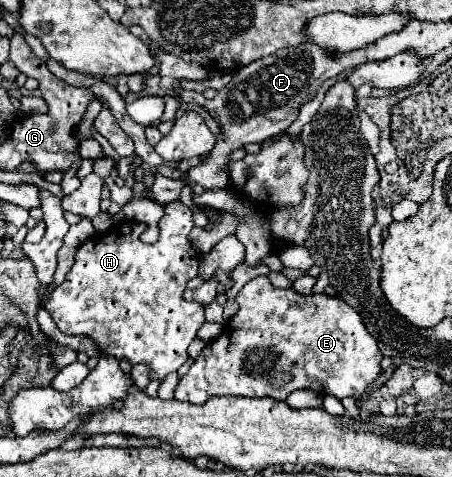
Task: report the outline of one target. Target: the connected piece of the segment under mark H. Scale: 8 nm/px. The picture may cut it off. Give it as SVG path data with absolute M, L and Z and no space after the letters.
M175 201L175 203L171 203L171 205L165 207L165 213L163 213L163 217L161 217L161 221L159 221L159 241L157 241L157 243L151 243L151 245L149 245L149 243L143 243L143 241L141 241L141 233L147 229L145 223L139 223L139 221L119 221L119 223L115 223L109 231L87 239L87 241L77 249L77 253L75 253L75 263L73 263L71 271L65 275L65 281L63 281L59 287L55 287L55 291L51 293L49 301L45 303L45 309L51 313L53 321L57 323L57 327L61 329L61 332L67 335L85 335L85 337L91 337L91 339L97 343L97 347L99 347L101 352L106 353L109 350L111 357L115 357L117 361L123 361L123 359L125 359L125 361L129 361L131 365L143 363L143 365L147 365L147 367L151 369L151 373L149 373L151 379L163 381L169 373L177 371L177 369L187 361L187 357L189 357L189 355L187 355L187 347L189 347L189 343L195 339L199 327L205 323L203 307L193 305L193 303L189 303L189 301L183 299L183 291L185 291L187 283L189 283L193 277L199 275L199 273L197 273L197 269L199 269L199 253L197 253L197 251L191 247L191 243L189 243L189 231L191 231L193 227L195 227L195 223L193 223L193 211L191 211L187 205L183 205L181 201Z

